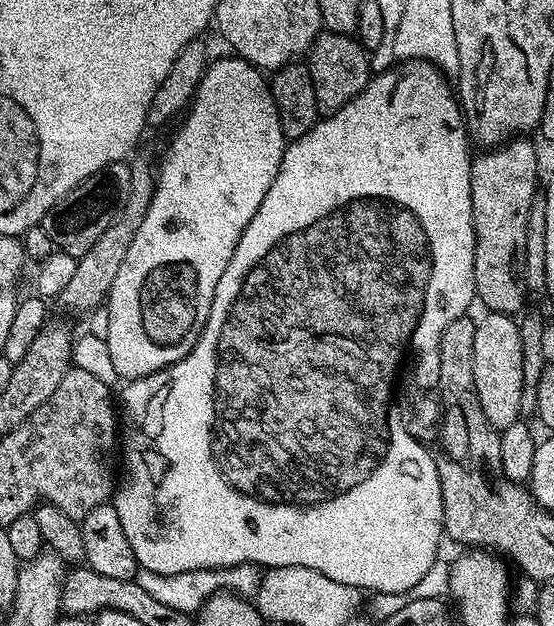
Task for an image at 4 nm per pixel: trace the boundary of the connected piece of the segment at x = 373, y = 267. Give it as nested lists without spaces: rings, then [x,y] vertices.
[[[408,60],[408,61],[406,61],[406,62],[399,62],[399,63],[396,63],[396,64],[395,64],[395,65],[394,65],[394,66],[392,66],[392,67],[389,67],[389,68],[387,68],[387,69],[385,69],[385,71],[384,71],[384,72],[381,72],[381,73],[378,73],[378,74],[375,74],[375,75],[372,75],[372,77],[371,77],[371,79],[370,79],[370,80],[368,80],[368,81],[367,81],[367,85],[366,85],[366,86],[365,86],[365,90],[361,90],[361,94],[360,94],[360,95],[359,95],[359,96],[358,96],[358,97],[357,97],[357,98],[353,98],[353,99],[352,99],[352,100],[351,100],[351,101],[349,101],[349,102],[348,102],[348,104],[346,104],[346,105],[345,105],[345,106],[341,106],[341,110],[337,110],[337,111],[336,111],[336,112],[333,112],[333,113],[330,113],[330,114],[327,114],[327,115],[324,115],[324,116],[323,116],[323,117],[322,117],[322,119],[320,119],[320,121],[319,121],[319,123],[318,123],[318,124],[315,124],[315,125],[314,125],[314,126],[313,126],[313,130],[309,130],[309,134],[305,134],[305,135],[304,135],[304,136],[302,136],[302,137],[301,137],[301,138],[297,138],[297,139],[296,139],[296,140],[292,140],[292,141],[290,141],[290,143],[288,143],[288,144],[287,144],[287,145],[286,145],[286,147],[284,147],[284,149],[283,149],[283,157],[282,157],[282,158],[281,158],[281,166],[280,166],[280,167],[279,167],[279,169],[278,169],[278,170],[277,170],[277,178],[273,178],[273,186],[269,186],[269,194],[265,194],[265,202],[261,202],[261,206],[257,206],[257,214],[253,214],[253,222],[249,222],[249,226],[245,226],[245,230],[244,230],[244,231],[243,231],[243,233],[242,233],[242,234],[241,234],[241,238],[240,238],[240,239],[239,239],[239,241],[238,241],[238,242],[237,242],[237,250],[233,250],[233,258],[229,258],[229,266],[225,266],[225,274],[221,274],[221,282],[217,282],[217,286],[216,286],[216,287],[215,287],[215,293],[214,293],[214,294],[213,294],[213,306],[212,306],[212,307],[211,307],[211,309],[210,309],[210,310],[209,310],[209,318],[208,318],[208,319],[207,319],[207,321],[206,321],[206,322],[205,322],[205,326],[204,326],[204,327],[203,327],[203,332],[202,332],[202,333],[201,333],[201,334],[200,334],[200,335],[199,335],[199,340],[198,340],[198,341],[197,341],[197,342],[196,342],[196,344],[195,344],[195,345],[194,345],[194,346],[193,346],[193,350],[192,350],[192,351],[191,351],[191,353],[189,353],[189,355],[188,355],[188,356],[186,356],[186,357],[185,357],[185,358],[181,358],[181,359],[180,359],[180,360],[179,360],[179,361],[178,361],[178,362],[177,362],[177,363],[175,363],[175,364],[174,364],[174,365],[173,365],[173,366],[169,366],[169,367],[168,367],[168,368],[163,368],[163,369],[161,369],[161,370],[160,370],[160,371],[159,371],[159,372],[154,372],[154,373],[153,373],[153,374],[149,374],[149,375],[148,375],[148,376],[143,376],[143,377],[141,377],[141,379],[139,379],[139,380],[132,380],[132,381],[130,381],[130,383],[128,383],[128,384],[127,384],[127,385],[126,385],[126,387],[127,387],[127,389],[125,389],[125,390],[124,390],[124,392],[123,392],[123,404],[122,404],[122,400],[121,400],[121,428],[122,428],[122,431],[123,431],[123,428],[124,428],[124,430],[125,430],[125,431],[127,431],[127,481],[125,481],[125,482],[124,482],[124,484],[123,484],[123,489],[121,489],[121,488],[122,488],[122,484],[121,484],[121,487],[120,487],[120,488],[119,488],[119,489],[118,489],[118,491],[116,491],[116,492],[115,492],[115,493],[114,493],[114,496],[113,496],[113,503],[114,503],[114,505],[115,505],[115,509],[116,509],[116,510],[117,510],[117,514],[118,514],[118,515],[119,515],[119,516],[120,516],[120,517],[121,517],[121,526],[122,526],[122,527],[123,527],[123,529],[125,529],[125,538],[129,538],[129,546],[133,546],[133,554],[134,554],[134,555],[135,555],[135,557],[136,557],[136,558],[137,558],[137,562],[138,562],[138,563],[139,563],[139,567],[140,567],[140,569],[142,569],[142,570],[153,570],[153,574],[194,574],[194,573],[196,573],[196,572],[198,572],[198,571],[200,571],[200,570],[210,570],[210,569],[212,569],[212,568],[232,568],[232,567],[233,567],[233,566],[237,566],[237,565],[238,565],[238,564],[254,564],[254,565],[256,565],[256,566],[262,566],[262,567],[263,567],[263,568],[264,568],[264,569],[269,569],[269,568],[275,568],[275,567],[285,567],[285,566],[297,566],[297,567],[309,567],[309,568],[310,568],[310,570],[317,570],[317,571],[320,571],[320,572],[321,572],[321,574],[325,574],[325,576],[326,576],[326,578],[331,578],[331,579],[333,579],[333,580],[334,580],[334,581],[336,581],[336,582],[341,582],[341,583],[347,583],[347,584],[348,584],[348,585],[349,585],[349,586],[353,586],[353,587],[355,587],[355,588],[357,588],[357,589],[360,589],[360,590],[366,590],[366,588],[368,588],[368,590],[369,590],[369,591],[368,591],[368,593],[371,593],[371,594],[374,594],[374,593],[376,593],[376,592],[405,592],[405,593],[410,593],[410,591],[411,591],[411,588],[412,588],[412,587],[413,587],[413,586],[417,586],[417,582],[421,582],[421,578],[425,578],[425,574],[429,574],[429,566],[433,566],[433,565],[434,565],[434,564],[435,564],[435,561],[436,561],[436,559],[437,559],[437,557],[438,557],[438,556],[439,556],[439,555],[440,555],[440,552],[439,552],[439,536],[440,536],[440,540],[441,540],[441,537],[442,537],[442,536],[443,536],[443,535],[444,535],[444,531],[443,531],[443,503],[442,503],[442,502],[441,502],[441,482],[440,482],[440,481],[439,481],[439,466],[438,466],[438,463],[437,463],[437,460],[436,460],[436,457],[434,457],[434,458],[433,458],[433,457],[431,457],[431,456],[430,456],[430,454],[429,454],[429,453],[427,453],[427,452],[426,452],[426,450],[428,450],[428,449],[427,449],[427,448],[426,448],[426,447],[424,447],[424,445],[423,445],[423,444],[422,444],[422,443],[420,443],[420,442],[419,442],[419,441],[417,441],[417,440],[415,440],[415,439],[414,439],[414,437],[412,437],[412,436],[411,436],[411,434],[410,434],[410,432],[409,432],[409,430],[408,430],[408,429],[407,429],[407,425],[406,425],[406,423],[405,423],[405,416],[404,416],[404,413],[403,413],[403,414],[401,414],[401,413],[399,413],[399,408],[398,408],[398,406],[397,406],[397,405],[395,405],[395,383],[397,383],[397,382],[398,382],[398,380],[399,380],[399,367],[401,367],[401,366],[402,366],[402,364],[403,364],[403,355],[405,355],[405,354],[406,354],[406,352],[407,352],[407,348],[412,348],[412,350],[413,350],[413,351],[415,351],[415,352],[419,352],[419,361],[417,361],[417,362],[416,362],[416,364],[415,364],[415,376],[416,376],[416,378],[417,378],[417,379],[419,379],[419,384],[420,384],[420,388],[421,388],[421,389],[423,389],[423,390],[431,390],[431,380],[436,380],[436,378],[435,378],[435,349],[437,349],[437,348],[438,348],[438,347],[440,347],[440,346],[441,346],[441,334],[445,334],[445,326],[449,326],[449,322],[453,322],[453,321],[454,321],[454,320],[456,320],[456,319],[457,319],[457,318],[461,318],[461,317],[462,317],[462,316],[464,316],[464,315],[465,315],[465,313],[466,313],[466,312],[467,312],[467,311],[468,311],[468,309],[467,309],[467,307],[469,307],[469,306],[470,306],[470,304],[471,304],[471,300],[472,300],[472,304],[473,304],[473,301],[474,301],[474,300],[475,300],[475,299],[476,299],[476,295],[475,295],[475,279],[474,279],[474,278],[473,278],[473,254],[474,254],[474,253],[475,253],[475,231],[474,231],[474,230],[473,230],[473,198],[472,198],[472,197],[471,197],[471,162],[472,162],[472,159],[473,159],[473,152],[470,152],[470,150],[469,150],[469,149],[467,149],[467,144],[468,144],[468,145],[469,145],[469,133],[468,133],[468,130],[467,130],[467,121],[466,121],[466,120],[464,120],[464,119],[463,119],[463,109],[462,109],[462,107],[461,107],[461,105],[460,105],[460,102],[459,102],[459,98],[458,98],[458,95],[457,95],[457,92],[456,92],[456,89],[455,89],[455,88],[454,88],[454,87],[452,87],[452,85],[451,85],[451,88],[450,88],[450,86],[449,86],[449,85],[447,85],[447,80],[448,80],[448,77],[447,77],[447,76],[446,76],[446,75],[444,75],[444,73],[442,73],[442,72],[440,72],[440,71],[439,71],[439,69],[438,69],[438,68],[436,68],[436,67],[435,67],[435,65],[433,65],[433,64],[431,64],[431,63],[429,63],[429,62],[428,62],[428,61],[427,61],[427,60]]]

